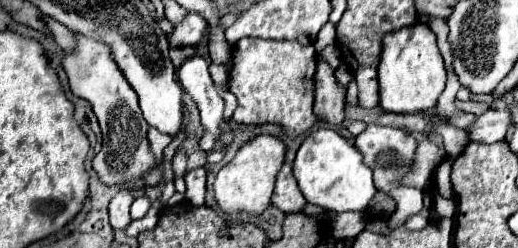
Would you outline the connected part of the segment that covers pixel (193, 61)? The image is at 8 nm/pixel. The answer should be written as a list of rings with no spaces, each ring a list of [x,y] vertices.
[[[192,56],[184,61],[180,68],[180,82],[184,90],[192,96],[192,100],[198,104],[204,136],[200,138],[198,146],[204,152],[210,152],[220,136],[220,122],[224,112],[224,102],[218,96],[218,90],[212,86],[212,78],[208,72],[207,62],[198,56]]]

